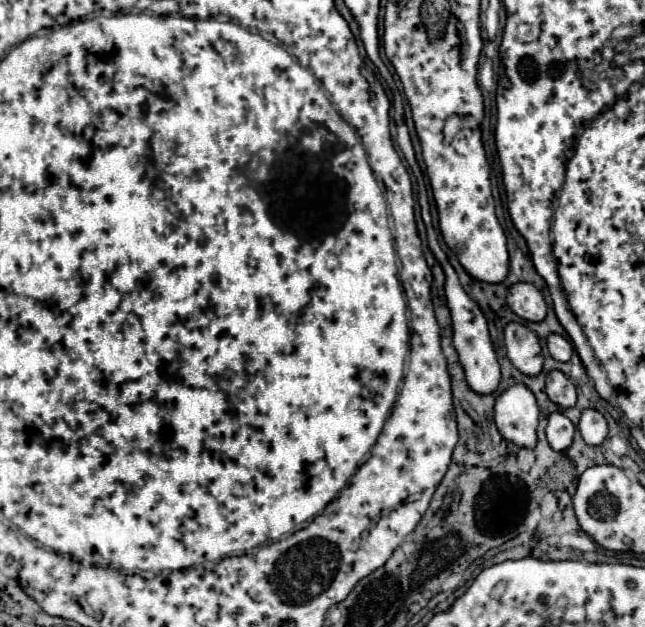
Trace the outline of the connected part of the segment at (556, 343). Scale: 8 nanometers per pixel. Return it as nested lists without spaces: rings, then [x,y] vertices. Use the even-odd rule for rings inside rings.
[[[549,335],[547,349],[549,349],[549,353],[551,353],[551,357],[555,361],[569,361],[571,355],[573,355],[571,343],[565,337],[561,337],[561,335]]]

